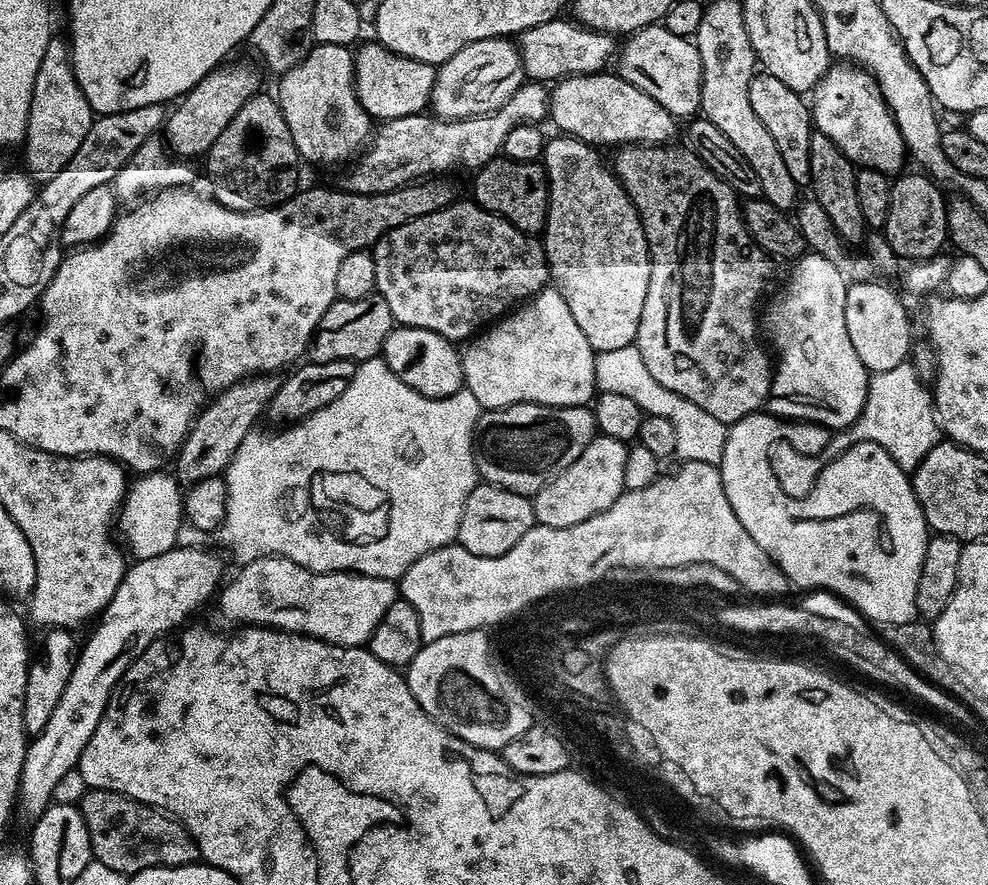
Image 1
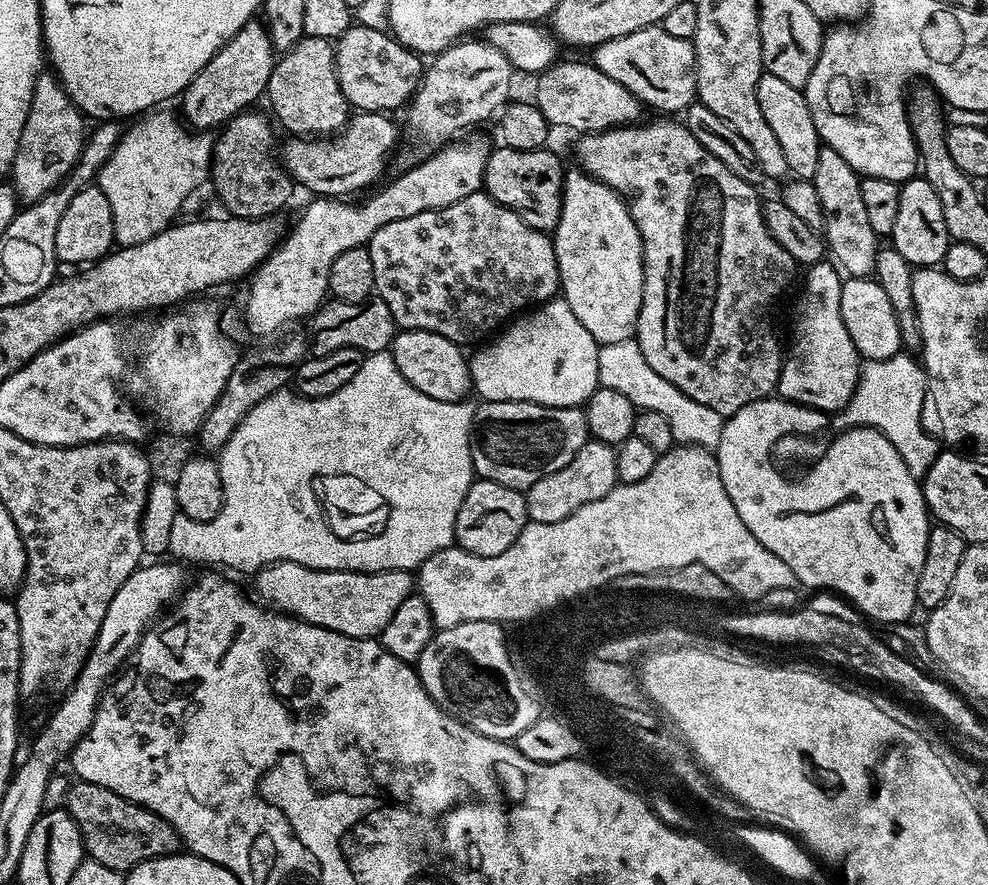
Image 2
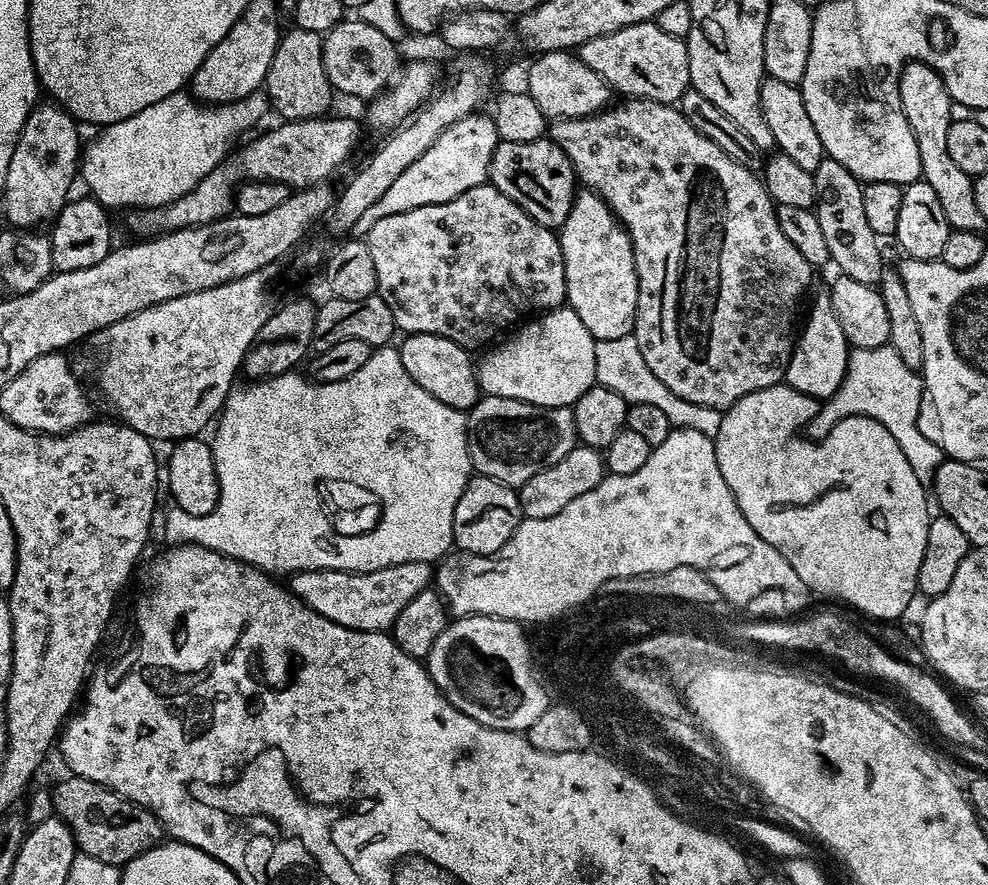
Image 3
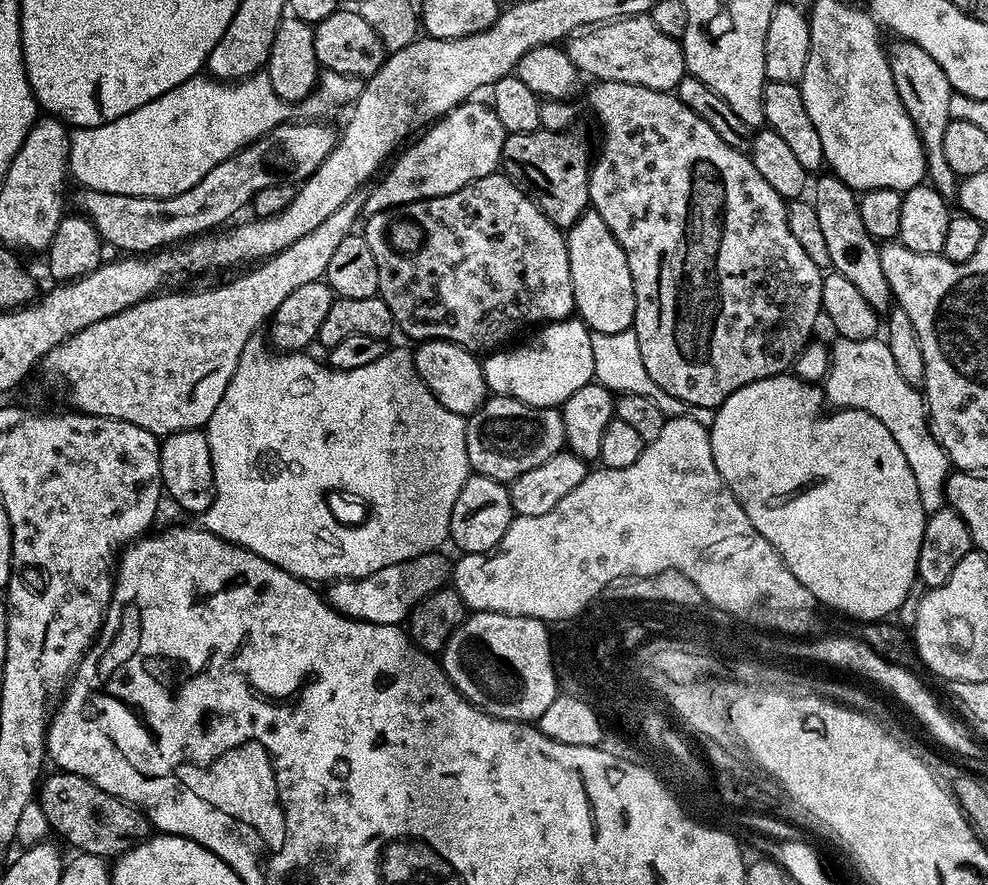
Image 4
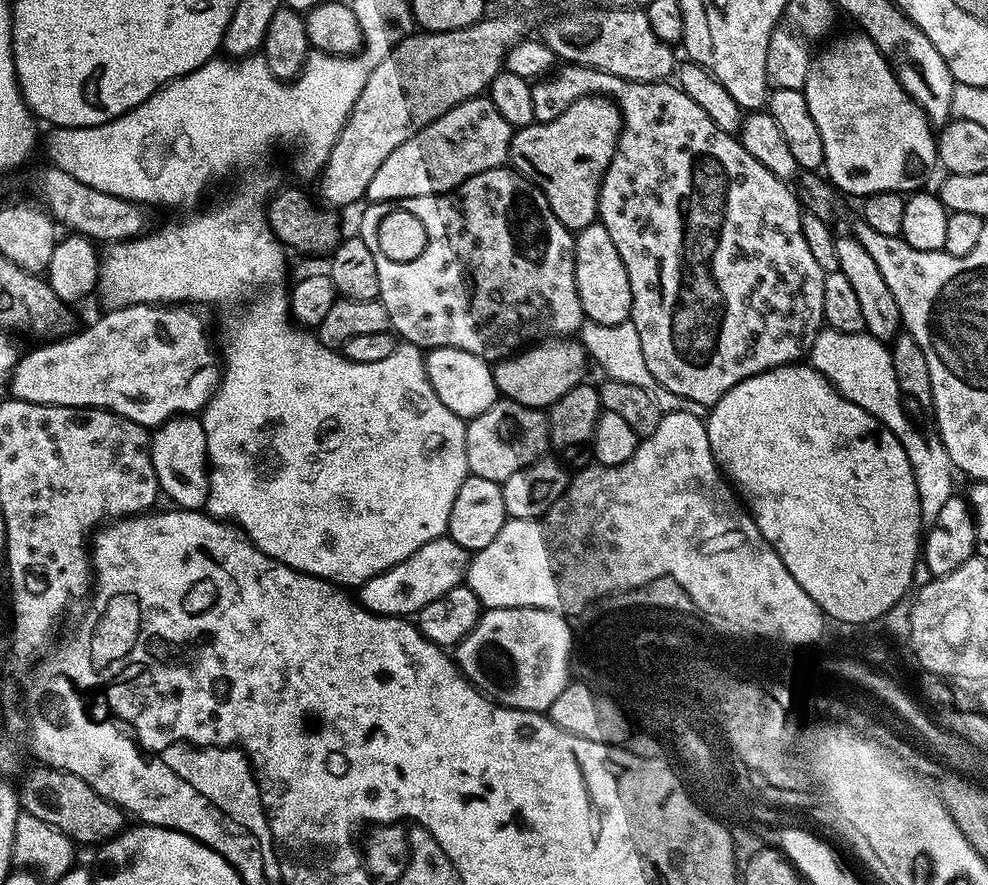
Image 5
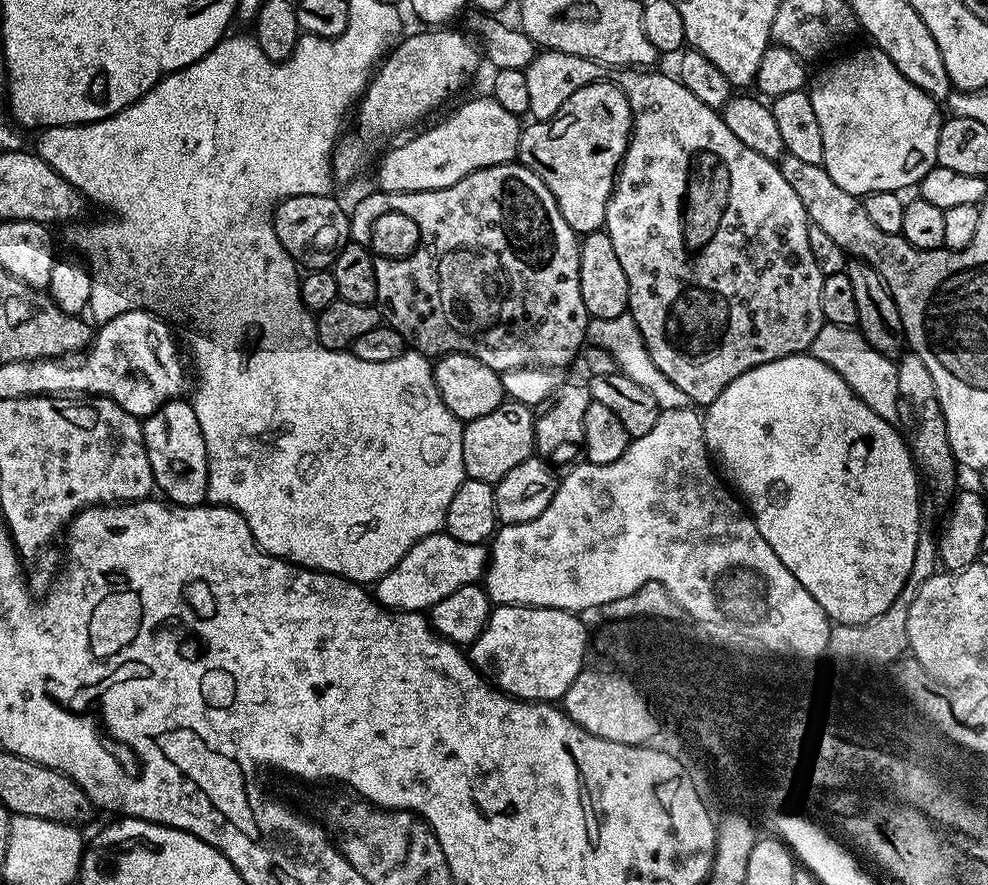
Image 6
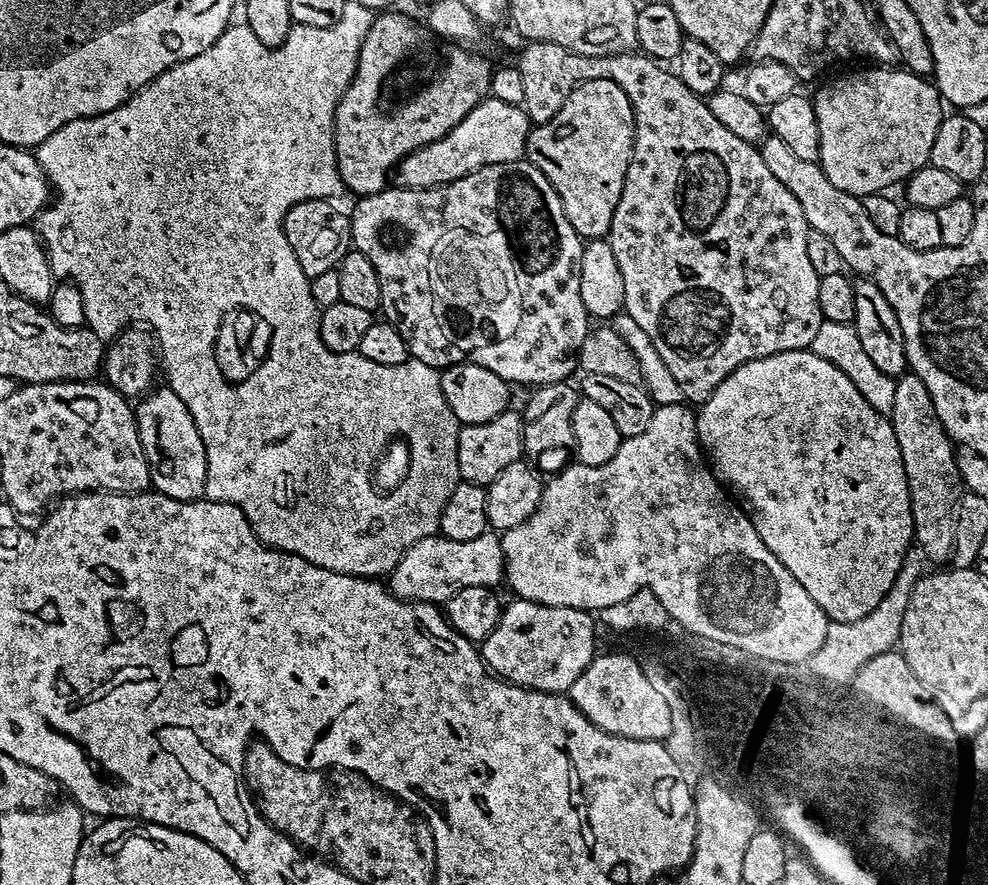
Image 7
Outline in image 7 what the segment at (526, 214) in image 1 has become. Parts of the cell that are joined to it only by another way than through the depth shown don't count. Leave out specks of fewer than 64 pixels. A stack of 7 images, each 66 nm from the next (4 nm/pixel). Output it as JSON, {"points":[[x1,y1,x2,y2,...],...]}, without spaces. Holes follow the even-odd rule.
{"points":[[594,78,579,84,568,95,562,110,558,110,553,120,537,124,529,131,526,159,538,166,538,170,542,170,546,178,550,178,558,198,562,198,562,206,566,210,566,218,570,218,570,226,574,226,574,230,585,241,607,237,614,222,614,210,618,210,618,202,622,198,622,186,626,182,635,141,636,115,630,98,626,90,622,90,622,86,606,78]]}

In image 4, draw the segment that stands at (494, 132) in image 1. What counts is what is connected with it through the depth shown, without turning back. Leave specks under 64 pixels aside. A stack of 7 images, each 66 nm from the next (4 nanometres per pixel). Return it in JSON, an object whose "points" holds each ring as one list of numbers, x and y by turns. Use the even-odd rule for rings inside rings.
{"points":[[292,123,279,124,265,136,259,136,254,143,214,166,202,182,190,186,190,190,182,194,131,196,81,187,75,211,91,220,94,230,98,230,101,241,109,249,121,248,124,254,151,254,211,233,236,218,231,216,247,209,262,189,299,185,326,162,336,145,337,129,335,132,328,124]]}

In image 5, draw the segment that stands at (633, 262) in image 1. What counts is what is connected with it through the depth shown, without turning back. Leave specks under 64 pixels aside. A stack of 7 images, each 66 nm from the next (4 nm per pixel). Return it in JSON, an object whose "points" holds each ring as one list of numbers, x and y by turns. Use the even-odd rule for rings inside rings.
{"points":[[599,222,575,233,576,242,576,289,582,302,585,317,606,326,627,321,632,315,630,278,626,278,626,266,614,247,606,226]]}

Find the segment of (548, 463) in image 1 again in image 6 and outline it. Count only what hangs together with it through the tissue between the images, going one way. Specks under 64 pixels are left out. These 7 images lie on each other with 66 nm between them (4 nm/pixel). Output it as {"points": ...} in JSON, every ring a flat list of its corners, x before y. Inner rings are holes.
{"points":[[511,398,505,399,490,414,482,414,482,418,474,418,464,424,462,434,462,462,464,474,469,480,481,480,495,486,518,462,526,462,526,458,534,455,534,426,536,416,527,404]]}

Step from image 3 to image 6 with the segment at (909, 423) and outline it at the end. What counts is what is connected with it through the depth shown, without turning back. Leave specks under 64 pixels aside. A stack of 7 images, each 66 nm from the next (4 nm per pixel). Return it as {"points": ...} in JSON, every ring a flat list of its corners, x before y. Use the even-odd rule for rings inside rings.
{"points":[[825,322,814,338,810,354,834,369,844,379,846,386,850,386,850,390,858,394,858,398,862,398,870,410,874,410,874,414,884,420,899,421,902,397,898,390,896,360,874,350,874,346,870,346,870,342,866,342,866,338,855,327,843,328]]}

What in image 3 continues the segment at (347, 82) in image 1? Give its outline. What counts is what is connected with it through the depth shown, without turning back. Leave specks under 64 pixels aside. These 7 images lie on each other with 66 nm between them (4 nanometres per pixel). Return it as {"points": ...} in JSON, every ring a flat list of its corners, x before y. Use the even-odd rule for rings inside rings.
{"points":[[292,26,285,31,278,42,278,50,274,50,274,62,270,62,270,70,264,79,264,88,268,103,285,121,319,120,329,115,328,107,332,104,334,89,322,60,324,41,321,33,314,30,302,30]]}

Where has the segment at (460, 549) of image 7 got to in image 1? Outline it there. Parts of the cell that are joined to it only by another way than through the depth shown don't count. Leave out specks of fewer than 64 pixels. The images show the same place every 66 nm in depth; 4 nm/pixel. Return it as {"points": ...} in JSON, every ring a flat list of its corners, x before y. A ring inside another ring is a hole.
{"points":[[263,556,254,562,243,565,239,571,240,573,232,581,229,579,218,592,220,616,226,623,236,624,232,626,259,626,262,628,274,628,282,632,298,632,302,636,313,636,316,640,325,640,328,644,337,644,338,646,346,646,347,648,359,648,367,645,368,640,372,637,374,630,378,626,378,622,382,622,382,614,386,614,386,610,390,610,390,606,394,606,394,602,398,598,397,581,376,578,374,576,364,576,361,572,313,572,306,566,298,566,298,562,290,562,290,558,286,558,285,556]]}

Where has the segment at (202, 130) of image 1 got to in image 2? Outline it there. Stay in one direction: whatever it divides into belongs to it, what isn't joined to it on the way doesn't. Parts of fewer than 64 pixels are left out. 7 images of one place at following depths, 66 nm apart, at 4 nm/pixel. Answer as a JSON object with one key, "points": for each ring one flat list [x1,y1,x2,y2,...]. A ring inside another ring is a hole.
{"points":[[259,19,248,20,246,26,242,26,242,30,238,30,238,34,234,34,234,38,230,38,230,42,226,42,226,46,222,46,218,54,214,54,214,58,198,70,198,74,194,74,184,89,182,116,187,127,192,130,216,130,241,112,251,109,255,105,252,103,267,93,270,74,277,59,278,53,270,42,267,28]]}

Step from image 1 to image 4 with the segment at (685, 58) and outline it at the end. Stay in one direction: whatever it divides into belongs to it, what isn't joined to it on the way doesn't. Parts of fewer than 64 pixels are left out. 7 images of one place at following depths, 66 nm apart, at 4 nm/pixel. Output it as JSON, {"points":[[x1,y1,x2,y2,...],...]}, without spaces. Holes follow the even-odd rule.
{"points":[[648,14,624,16,620,20,610,20,607,24,589,27,583,34,573,34,567,37,566,51,570,62,574,62,576,69,585,77,593,76,591,79,596,82,602,80,630,82,631,84,641,84,650,90,672,92,686,75,681,41,662,34,662,30,658,30,658,26,654,26,651,15]]}

